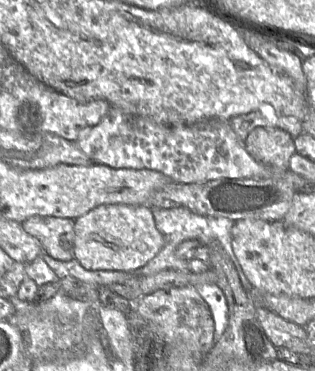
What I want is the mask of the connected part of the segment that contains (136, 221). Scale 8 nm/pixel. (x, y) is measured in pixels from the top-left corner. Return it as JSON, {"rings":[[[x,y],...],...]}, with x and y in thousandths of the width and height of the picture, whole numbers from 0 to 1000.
{"rings":[[[317,553],[238,590],[235,695],[276,728],[425,730],[521,663],[479,561],[460,553]]]}

